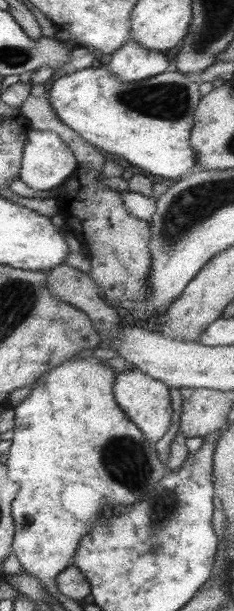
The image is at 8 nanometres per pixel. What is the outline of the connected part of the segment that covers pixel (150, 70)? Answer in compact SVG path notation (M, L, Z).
M133 40L113 53L107 68L121 82L139 82L172 69L163 52L151 50Z

